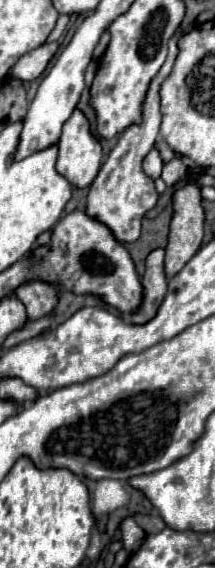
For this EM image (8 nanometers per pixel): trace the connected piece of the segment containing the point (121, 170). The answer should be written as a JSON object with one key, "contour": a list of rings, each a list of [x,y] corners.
{"contour":[[[178,31],[172,37],[172,41],[168,43],[166,63],[162,65],[160,73],[150,83],[150,89],[146,93],[146,101],[144,101],[144,109],[142,109],[142,125],[132,125],[120,135],[116,147],[110,151],[106,163],[102,165],[94,183],[90,185],[90,191],[86,197],[86,215],[100,221],[102,225],[106,225],[112,231],[114,239],[120,243],[134,243],[140,237],[140,221],[142,221],[144,213],[150,211],[158,201],[154,181],[142,171],[142,159],[160,139],[160,119],[162,119],[160,85],[164,83],[166,75],[170,75],[170,71],[172,71],[172,65],[178,57],[178,39],[182,35],[184,35],[184,31]]]}

